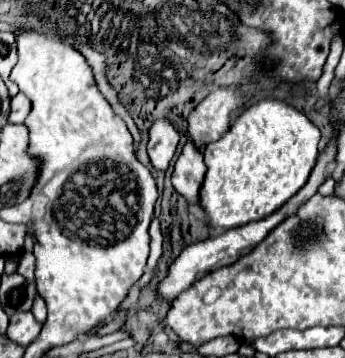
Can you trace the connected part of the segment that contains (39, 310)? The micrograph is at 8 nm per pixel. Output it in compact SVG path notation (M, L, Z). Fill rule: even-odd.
M37 294L31 312L38 322L44 323L47 317L47 308L43 298Z

